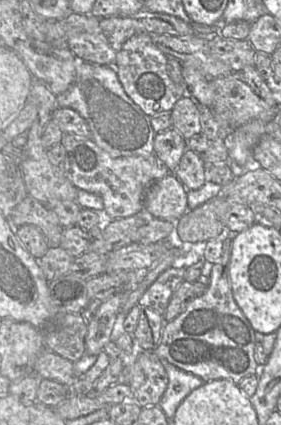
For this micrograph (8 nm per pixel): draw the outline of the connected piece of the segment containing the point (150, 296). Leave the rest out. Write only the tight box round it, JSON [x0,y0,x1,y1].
[140,267,184,316]

